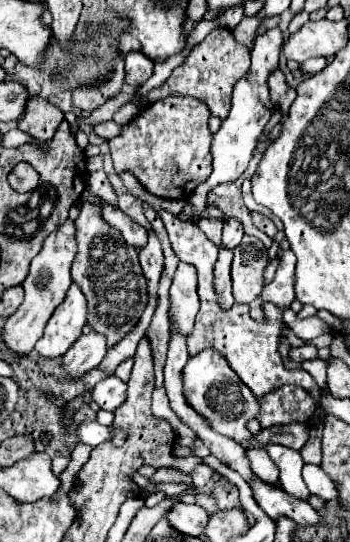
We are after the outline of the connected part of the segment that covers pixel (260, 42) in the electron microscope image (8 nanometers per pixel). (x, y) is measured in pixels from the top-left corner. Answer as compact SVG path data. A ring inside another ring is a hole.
M279 27L269 29L265 35L257 37L255 47L251 51L251 69L247 73L247 77L243 77L235 89L233 89L233 103L231 103L231 111L229 117L221 123L221 129L213 135L213 145L211 145L211 155L213 155L213 171L207 177L207 181L203 181L201 185L197 185L197 191L193 191L193 195L189 197L189 201L195 208L195 216L198 217L205 208L205 199L207 193L219 185L219 183L233 183L239 179L239 175L247 169L249 159L253 155L253 149L259 141L259 137L263 135L263 129L273 113L273 103L269 97L269 87L267 87L267 77L269 73L279 65L279 55L281 55L281 45L283 45L283 33Z

